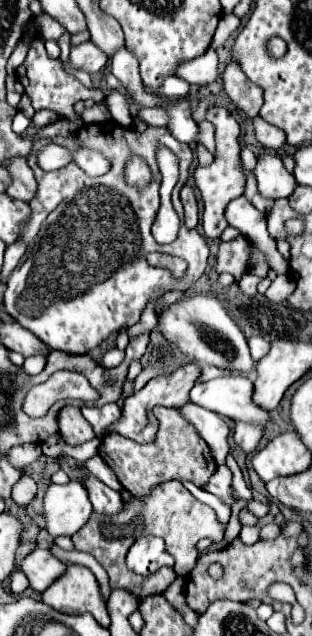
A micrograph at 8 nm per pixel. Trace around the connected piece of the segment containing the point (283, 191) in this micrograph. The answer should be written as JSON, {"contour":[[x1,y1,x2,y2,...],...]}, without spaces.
{"contour":[[277,153,259,155,253,173,263,197,269,197,269,199,289,197,295,189,295,177,285,171,281,157]]}

